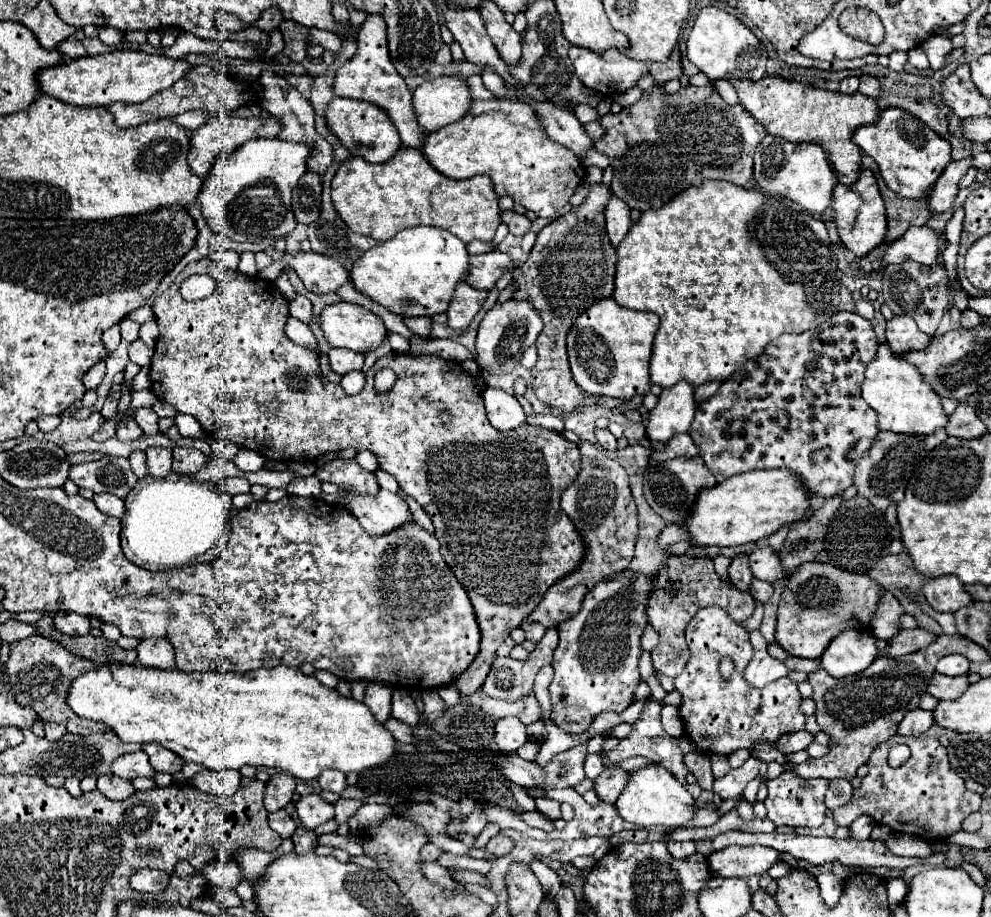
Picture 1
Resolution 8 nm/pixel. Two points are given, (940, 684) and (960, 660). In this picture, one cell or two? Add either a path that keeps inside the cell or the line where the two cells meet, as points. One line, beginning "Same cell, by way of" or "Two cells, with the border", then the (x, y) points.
Two cells, with the border (935, 672), (942, 673), (942, 675), (949, 675), (950, 677), (967, 675)

